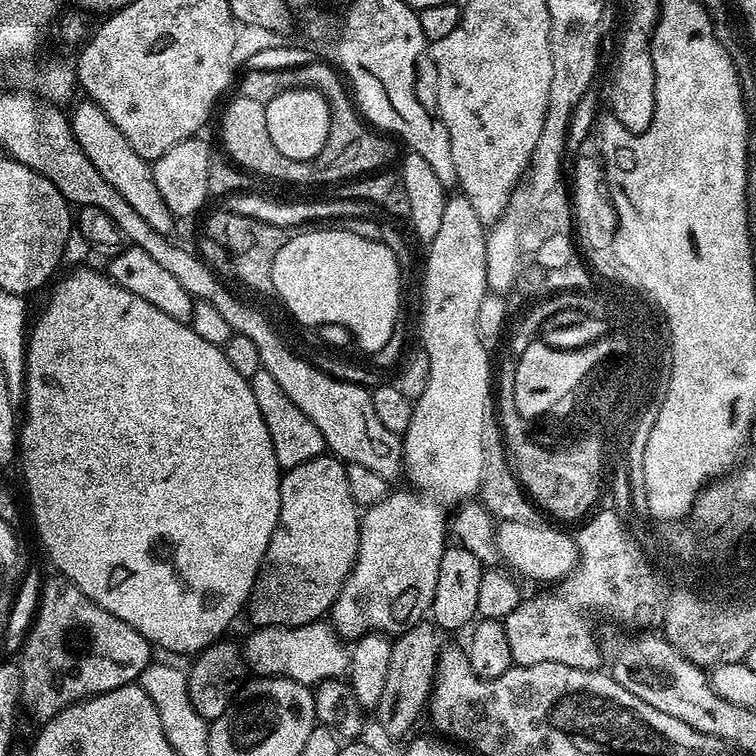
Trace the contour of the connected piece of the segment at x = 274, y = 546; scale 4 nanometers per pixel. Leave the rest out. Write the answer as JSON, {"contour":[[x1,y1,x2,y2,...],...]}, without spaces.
{"contour":[[325,454,314,458,310,462,302,462,302,466,294,466,287,469,280,477,280,524,274,530,270,540,270,546,264,555,264,561,260,567,260,572,256,576,256,585,252,588,252,599,246,605,247,615,252,615,253,625,269,628,278,626,279,628,297,628,307,624,315,624,323,621,332,611,332,604,338,598,344,583,348,580,352,568,356,564,356,555,360,552,360,517,361,509,354,502,350,494,350,478,346,478,346,465,343,460,331,455]]}

